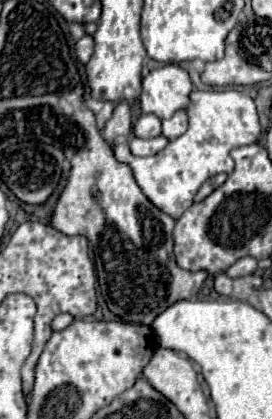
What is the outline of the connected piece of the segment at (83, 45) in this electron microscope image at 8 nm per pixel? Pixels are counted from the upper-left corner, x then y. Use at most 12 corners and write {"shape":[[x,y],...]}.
{"shape":[[90,34],[76,42],[76,54],[86,64],[94,54],[94,38]]}

